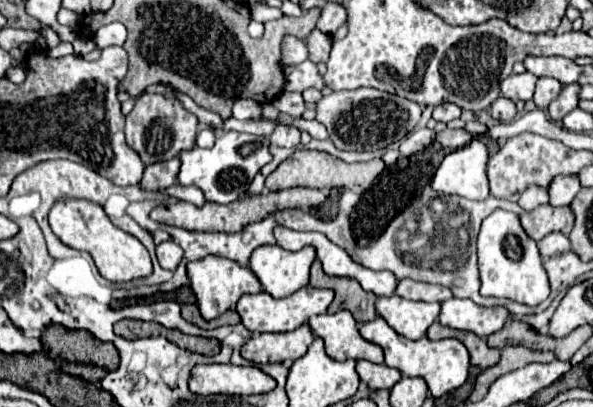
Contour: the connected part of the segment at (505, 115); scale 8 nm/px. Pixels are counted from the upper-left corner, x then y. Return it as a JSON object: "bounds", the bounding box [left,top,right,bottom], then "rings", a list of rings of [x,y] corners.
{"bounds":[490,96,516,122],"rings":[[[502,96],[502,98],[494,100],[494,104],[490,108],[490,114],[492,114],[492,118],[496,118],[500,122],[510,122],[516,116],[516,104],[510,98]]]}

